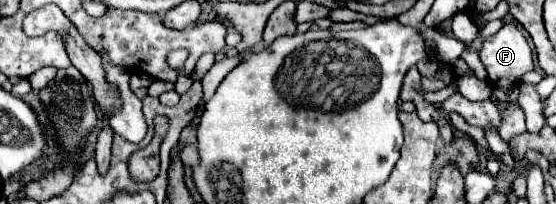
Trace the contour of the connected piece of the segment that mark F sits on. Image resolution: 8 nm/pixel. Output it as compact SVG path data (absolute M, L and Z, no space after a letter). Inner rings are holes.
M505 23L491 39L487 39L479 57L487 69L489 81L497 87L513 85L517 83L517 77L533 71L531 47L513 23Z

